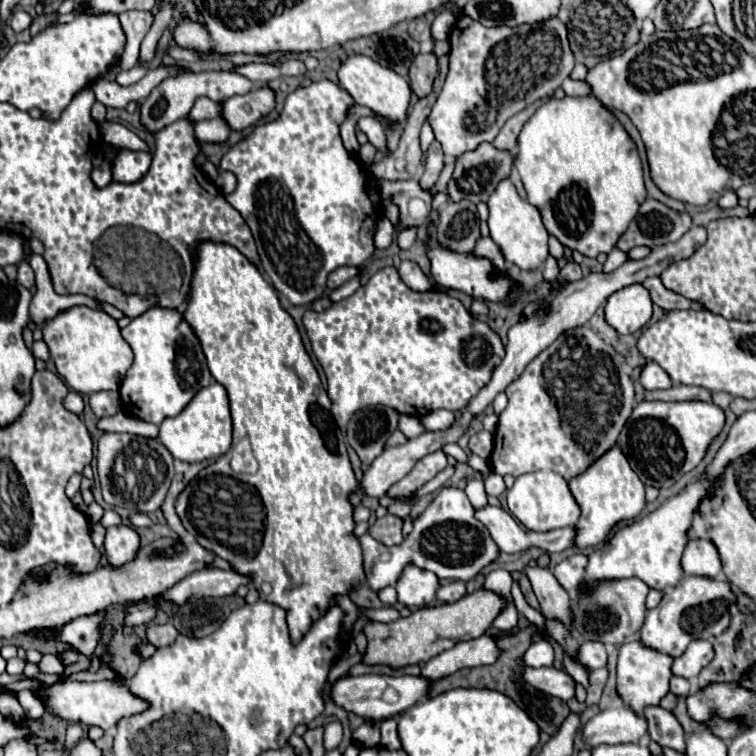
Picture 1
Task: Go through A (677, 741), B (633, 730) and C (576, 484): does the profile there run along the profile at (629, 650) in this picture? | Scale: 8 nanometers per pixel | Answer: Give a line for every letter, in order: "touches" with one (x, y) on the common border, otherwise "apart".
A: touches (648, 705)
B: touches (634, 711)
C: apart

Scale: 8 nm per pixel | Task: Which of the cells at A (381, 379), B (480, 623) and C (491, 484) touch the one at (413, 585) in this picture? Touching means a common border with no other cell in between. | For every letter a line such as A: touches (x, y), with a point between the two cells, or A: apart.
A: apart
B: touches (424, 606)
C: apart

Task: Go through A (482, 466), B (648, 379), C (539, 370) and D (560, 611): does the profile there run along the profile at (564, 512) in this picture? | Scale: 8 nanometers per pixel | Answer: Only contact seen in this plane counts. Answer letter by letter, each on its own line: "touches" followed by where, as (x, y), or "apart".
A: apart
B: apart
C: touches (545, 469)
D: apart

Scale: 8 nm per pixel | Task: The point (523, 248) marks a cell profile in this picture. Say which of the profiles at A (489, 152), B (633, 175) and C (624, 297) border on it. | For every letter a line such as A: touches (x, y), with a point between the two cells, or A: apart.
A: touches (496, 186)
B: touches (539, 214)
C: apart

